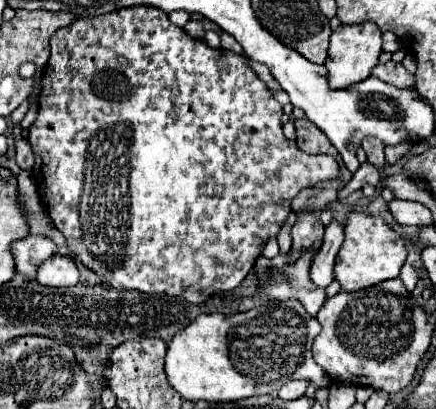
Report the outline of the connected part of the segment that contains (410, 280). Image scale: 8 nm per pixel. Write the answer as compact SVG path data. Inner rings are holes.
M405 263L405 265L403 265L403 269L401 269L399 277L403 279L405 287L409 287L411 291L415 289L415 285L417 285L417 279L419 279L419 277L417 277L417 271L415 271L415 269L413 269L409 263Z

